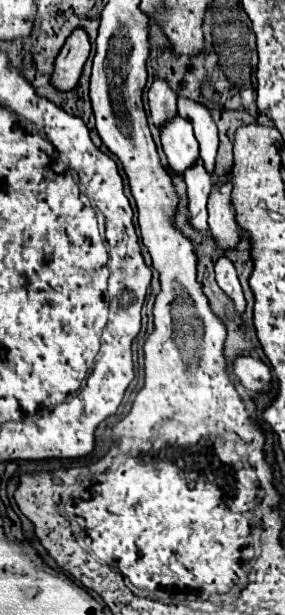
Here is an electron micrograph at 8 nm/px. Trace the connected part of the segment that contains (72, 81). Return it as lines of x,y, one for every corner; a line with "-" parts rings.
84,29
72,31
72,35
66,39
64,47
60,49
58,57
54,59
54,71
50,75
50,83
58,91
72,91
78,85
82,67
90,53
90,41

